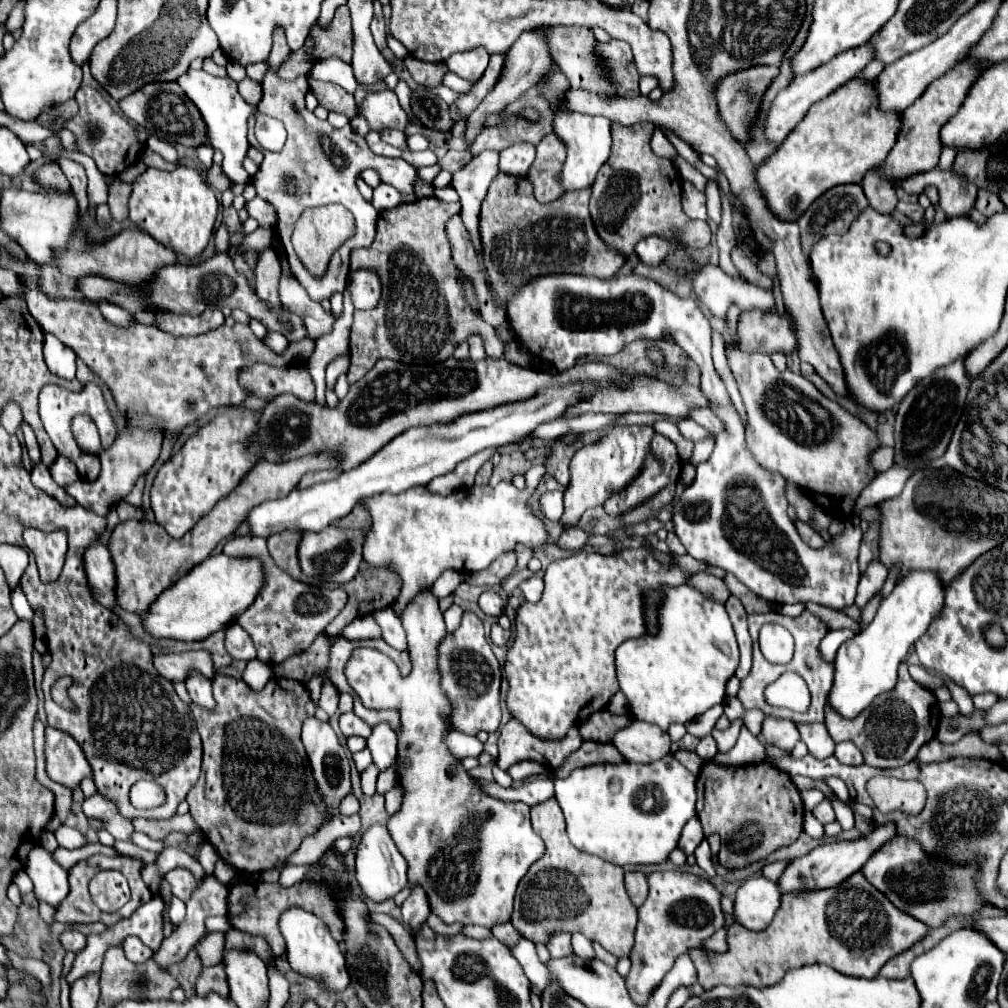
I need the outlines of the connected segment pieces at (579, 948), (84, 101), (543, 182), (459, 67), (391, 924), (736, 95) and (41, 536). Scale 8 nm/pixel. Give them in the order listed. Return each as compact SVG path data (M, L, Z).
M574 933L574 935L572 935L572 947L574 947L574 955L578 955L580 959L586 959L586 961L592 961L592 959L594 959L592 941L586 939L584 935Z
M80 87L76 93L78 113L64 121L64 129L72 131L76 137L76 151L84 153L94 159L96 167L104 175L116 175L130 163L138 161L138 155L144 147L144 143L138 139L138 129L128 123L128 119L120 113L116 113L110 103L92 87Z
M554 133L546 135L536 147L536 161L528 171L528 179L534 185L534 195L540 203L558 201L566 191L558 183L562 163L566 161L566 145Z
M476 47L476 49L470 49L470 51L464 51L464 53L456 53L452 55L446 65L452 73L456 73L458 77L466 79L466 81L478 81L486 67L488 67L488 51L484 47Z
M372 913L370 921L380 923L390 933L390 937L398 943L398 949L402 951L406 963L410 963L410 969L420 973L420 963L418 963L418 955L416 955L416 947L414 947L414 933L410 933L402 923L398 923L396 919L392 919L390 915L384 915L384 913Z
M748 67L748 69L742 69L742 71L736 71L736 73L730 73L726 75L724 79L720 79L720 83L714 87L716 91L716 103L718 103L718 113L722 115L722 121L728 125L726 129L734 135L734 139L742 145L748 143L748 131L760 111L760 105L762 105L762 97L766 93L766 89L770 87L772 79L778 75L778 67Z
M38 529L24 531L24 545L34 553L38 573L42 583L52 583L62 573L62 557L68 549L66 531L58 529L52 533L42 533Z

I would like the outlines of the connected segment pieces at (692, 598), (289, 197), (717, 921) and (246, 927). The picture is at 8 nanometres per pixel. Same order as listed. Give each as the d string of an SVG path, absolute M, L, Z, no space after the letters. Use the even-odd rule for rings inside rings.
M662 585L660 591L664 593L664 597L658 607L656 635L644 635L624 641L616 649L616 671L620 689L624 691L630 703L632 715L640 721L654 723L666 731L670 723L688 723L710 707L720 705L724 701L726 681L734 675L738 667L738 645L736 635L732 631L732 623L722 603L714 601L692 585Z
M278 31L274 35L274 49L272 49L270 59L268 59L270 71L266 73L266 77L262 81L262 99L258 103L258 111L280 119L284 123L286 131L288 131L288 141L286 141L286 145L280 153L260 149L264 153L264 161L260 165L260 171L254 175L252 185L256 187L258 197L268 201L276 209L276 217L278 217L276 235L280 237L282 247L286 251L292 275L302 283L302 287L306 289L310 299L314 299L316 303L322 303L324 299L330 299L336 291L342 293L346 289L346 279L348 279L348 273L350 273L350 269L348 269L350 253L358 247L370 247L370 243L374 241L378 213L358 193L356 177L366 167L372 167L380 173L384 183L390 183L404 193L414 193L414 185L416 185L418 175L416 175L416 169L410 163L406 163L404 159L388 159L388 157L380 157L380 155L372 153L368 149L364 137L356 135L350 125L346 125L342 129L336 129L328 121L316 119L316 115L310 113L304 105L304 95L308 91L306 77L300 77L296 81L282 81L282 79L276 77L276 69L280 67L280 63L284 63L288 59L288 55L290 55L290 49L286 45L284 33ZM328 203L346 205L346 209L356 219L356 233L352 235L352 239L346 241L346 245L342 245L334 253L334 257L328 265L328 273L322 279L314 279L302 267L298 255L292 249L290 237L292 237L292 231L294 231L294 223L298 221L298 217L302 215L304 209L320 207L320 205L328 205Z
M662 871L648 877L650 895L638 909L636 945L630 953L630 973L626 987L636 1005L646 1005L654 987L662 983L678 955L690 949L704 949L704 941L724 927L724 911L720 907L722 893L704 877L680 871Z
M306 879L306 881L300 881L292 887L282 887L280 883L264 883L264 881L260 881L260 883L236 881L232 885L232 889L228 891L228 921L234 929L248 931L252 935L262 935L268 941L268 945L276 957L286 953L286 945L284 945L284 939L282 939L280 929L278 929L278 919L290 907L302 907L302 909L318 915L330 927L332 937L336 941L342 941L346 925L344 925L342 909L338 903L340 891L342 891L342 885L332 887L324 879ZM302 885L308 885L308 887L302 887Z

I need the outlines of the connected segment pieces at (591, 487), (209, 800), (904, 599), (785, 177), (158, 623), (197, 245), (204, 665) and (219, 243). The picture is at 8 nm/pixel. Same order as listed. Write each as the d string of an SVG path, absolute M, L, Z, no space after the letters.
M620 425L610 429L600 439L584 445L580 451L576 451L570 463L572 479L568 489L564 491L564 515L560 519L560 525L574 527L586 509L602 505L616 489L628 485L642 469L652 437L654 437L654 429L648 425L626 425L626 427Z
M216 673L212 679L212 691L216 699L214 709L206 711L204 707L190 703L204 747L202 775L186 795L190 815L224 861L232 863L238 871L264 871L284 863L284 859L300 847L300 841L306 835L314 835L322 823L324 807L318 799L312 771L300 741L302 723L314 715L316 703L306 685L294 679L272 677L262 691L252 691L242 679Z
M908 571L894 591L882 601L874 621L854 639L846 641L836 655L834 687L828 695L830 705L846 719L854 719L882 691L896 685L896 671L908 649L928 631L930 623L942 613L944 583L934 571Z
M852 79L850 83L838 87L838 91L830 93L826 99L818 101L810 107L808 115L798 123L798 127L784 139L776 153L758 167L756 179L758 185L774 211L782 221L798 221L800 215L812 205L816 197L820 197L826 189L832 189L842 183L860 183L866 171L880 167L896 143L896 135L902 125L902 115L898 111L882 111L878 107L878 91L872 81Z
M212 555L206 563L194 567L178 583L168 587L146 613L142 613L144 627L154 637L170 637L180 641L202 641L214 631L232 623L254 599L264 583L260 559L232 559L228 555Z
M178 165L174 171L160 171L150 167L132 185L130 221L164 247L188 259L198 257L206 247L204 243L210 243L216 217L218 201L200 173L192 167Z
M194 651L194 653L156 653L154 667L170 681L184 681L190 669L202 671L208 679L212 679L212 659L208 651Z
M220 227L218 231L216 231L216 251L218 253L226 253L228 251L228 247L230 247L230 233L228 233L228 227Z

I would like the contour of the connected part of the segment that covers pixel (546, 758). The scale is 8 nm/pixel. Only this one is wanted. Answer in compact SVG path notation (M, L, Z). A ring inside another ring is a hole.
M510 719L502 729L500 729L500 739L498 739L498 761L496 765L500 769L508 769L510 765L518 761L538 761L546 763L548 769L556 769L564 763L564 759L574 753L582 745L582 737L578 727L570 727L566 733L566 739L558 741L542 741L534 739L522 723L516 719Z

